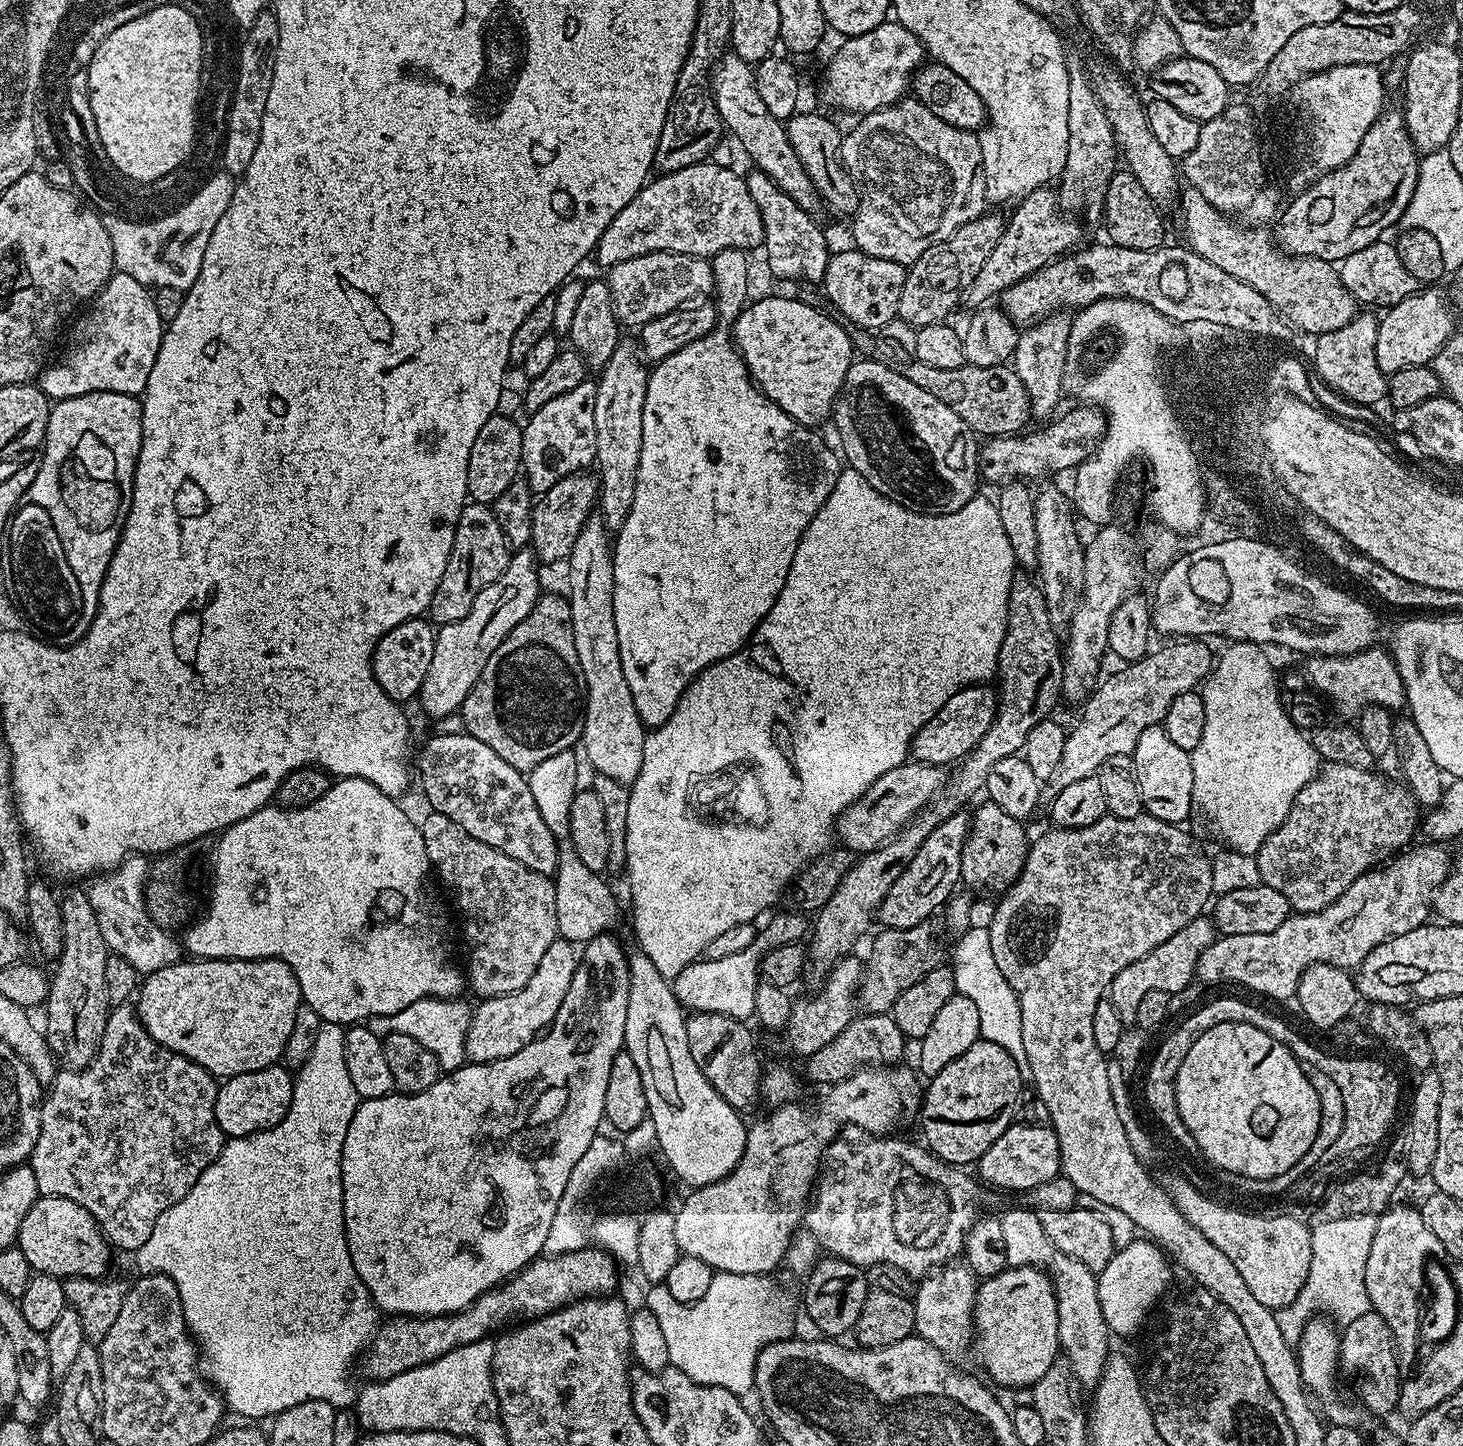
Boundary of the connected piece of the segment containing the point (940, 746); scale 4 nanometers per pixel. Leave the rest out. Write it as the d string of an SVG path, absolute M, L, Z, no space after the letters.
M988 686L961 688L912 740L911 759L922 764L941 766L949 766L948 764L952 763L955 765L963 760L965 754L974 750L978 742L982 742L982 734L986 734L986 730L990 730L990 726L996 721L997 703L997 693L993 689L991 692Z

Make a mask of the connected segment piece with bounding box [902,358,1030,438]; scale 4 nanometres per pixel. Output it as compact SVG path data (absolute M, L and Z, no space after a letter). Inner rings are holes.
M913 358L903 365L902 371L910 382L922 386L922 390L930 390L938 402L946 402L946 406L962 418L965 429L981 437L1011 436L1019 433L1025 427L1023 424L1030 420L1026 386L1022 386L1011 367L987 368L964 363L954 370L938 370L936 366L926 366L926 362Z

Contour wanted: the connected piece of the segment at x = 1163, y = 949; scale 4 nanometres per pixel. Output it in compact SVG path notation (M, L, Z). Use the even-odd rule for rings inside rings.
M1197 918L1178 934L1174 934L1174 938L1162 942L1162 946L1158 946L1153 952L1146 954L1138 962L1126 966L1126 970L1122 970L1112 979L1110 989L1110 999L1118 1010L1120 1019L1125 1022L1135 1021L1138 1002L1142 1002L1142 998L1146 998L1150 990L1163 988L1173 993L1182 991L1191 982L1192 976L1194 980L1201 956L1212 947L1217 936L1218 933L1211 919Z

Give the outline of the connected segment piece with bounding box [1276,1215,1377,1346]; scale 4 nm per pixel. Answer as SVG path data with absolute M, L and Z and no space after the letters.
M1375 1215L1348 1216L1322 1222L1312 1228L1312 1261L1308 1280L1294 1303L1276 1312L1276 1321L1289 1345L1299 1345L1308 1321L1317 1314L1331 1318L1337 1325L1347 1326L1371 1309L1372 1303L1366 1294L1366 1258L1370 1258L1376 1222Z

